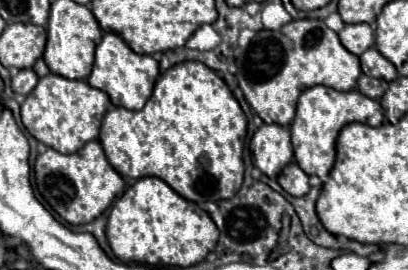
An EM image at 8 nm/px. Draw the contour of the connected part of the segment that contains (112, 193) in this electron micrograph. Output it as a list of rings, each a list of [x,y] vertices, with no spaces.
[[[97,140],[87,142],[75,154],[61,154],[53,148],[47,148],[35,160],[35,182],[37,182],[39,194],[45,198],[45,202],[63,220],[67,220],[69,224],[75,224],[75,226],[95,220],[125,190],[125,182],[123,182],[121,174],[115,172],[113,166],[107,162],[103,148]]]

